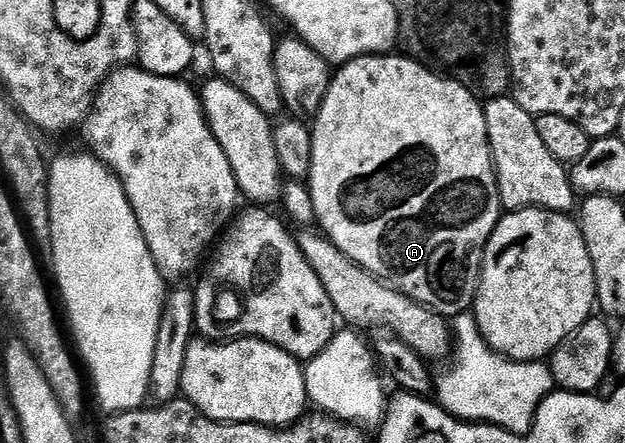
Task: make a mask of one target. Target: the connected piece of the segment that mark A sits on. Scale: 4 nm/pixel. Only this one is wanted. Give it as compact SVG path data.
M387 52L354 58L339 65L331 77L324 104L318 117L312 122L314 139L308 185L312 192L314 217L317 225L322 225L321 233L334 242L336 248L340 248L340 252L344 252L357 266L363 266L368 273L374 274L386 285L407 294L409 298L421 302L424 306L429 306L437 314L457 316L467 313L474 305L474 298L478 294L478 277L482 274L482 252L504 213L492 152L488 144L488 124L484 120L483 103L459 82L452 81L451 78L423 66L421 62L412 58L393 58L394 56L393 53Z

